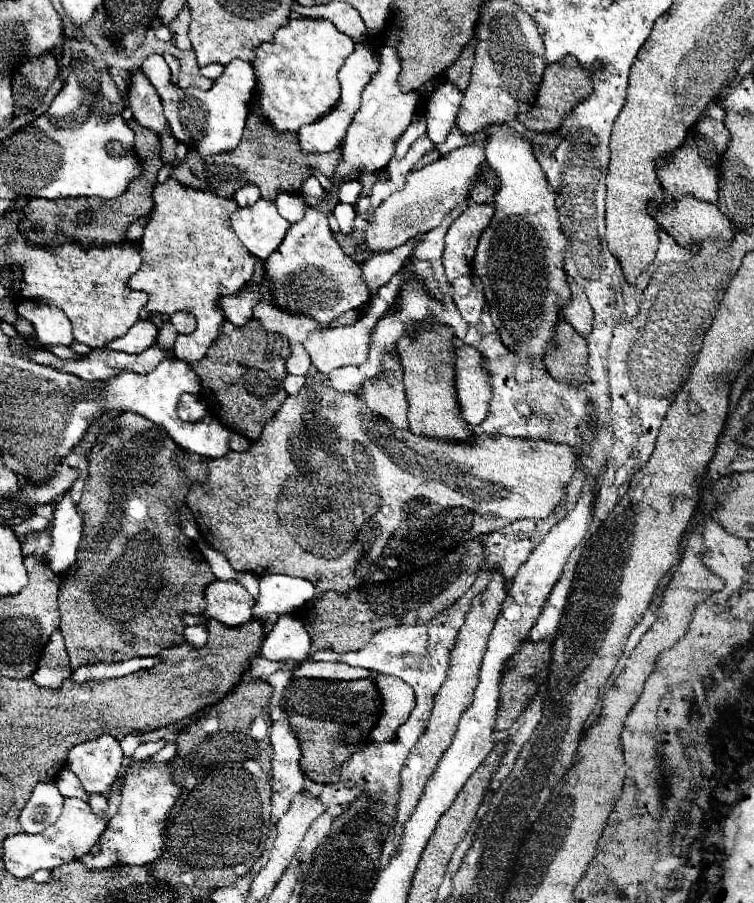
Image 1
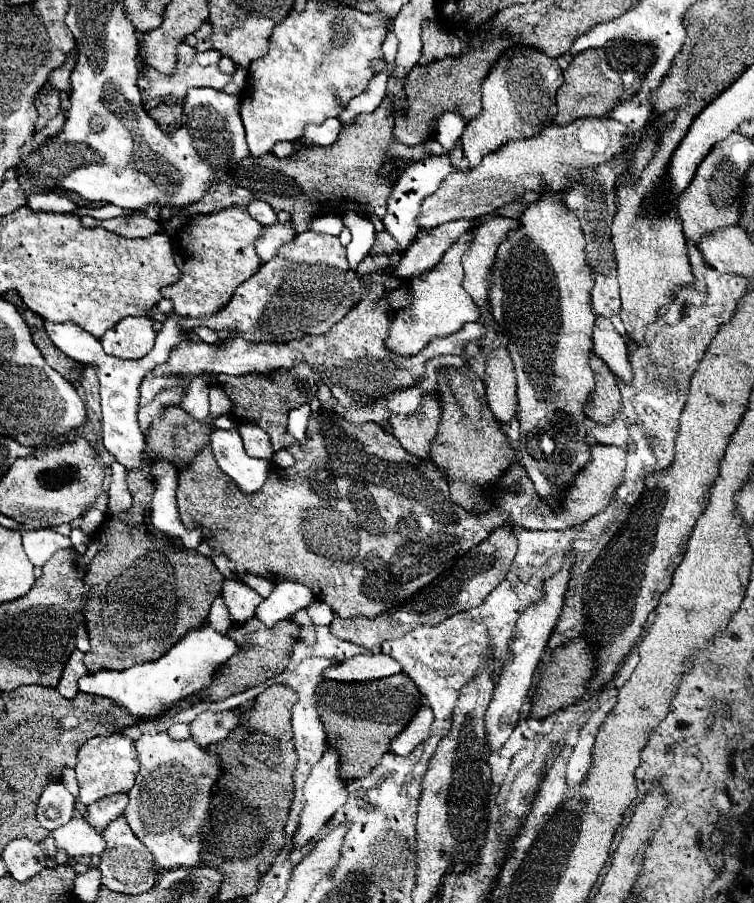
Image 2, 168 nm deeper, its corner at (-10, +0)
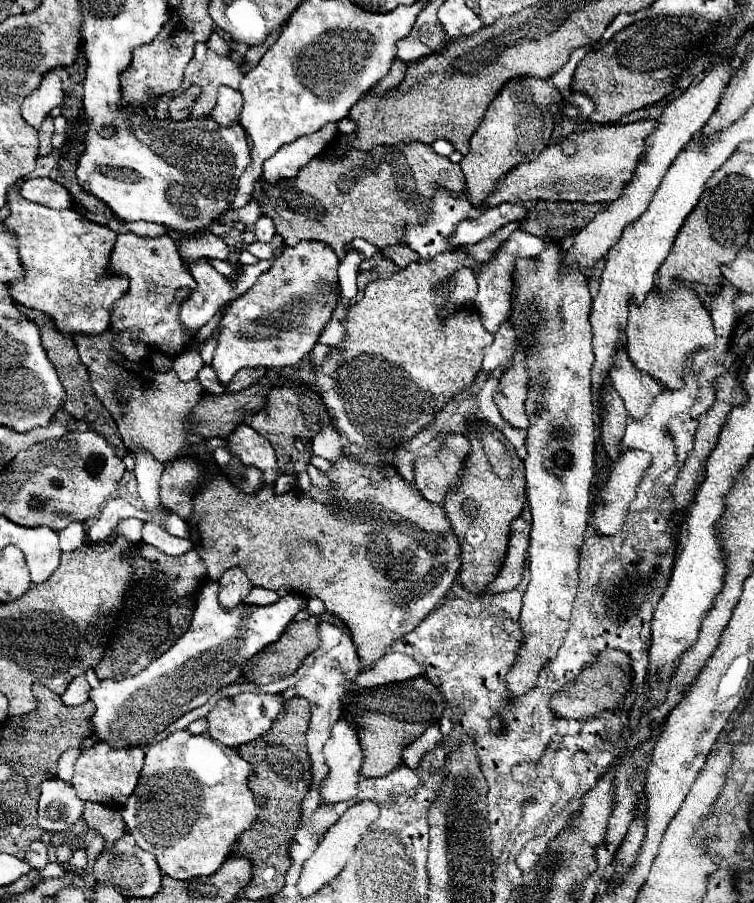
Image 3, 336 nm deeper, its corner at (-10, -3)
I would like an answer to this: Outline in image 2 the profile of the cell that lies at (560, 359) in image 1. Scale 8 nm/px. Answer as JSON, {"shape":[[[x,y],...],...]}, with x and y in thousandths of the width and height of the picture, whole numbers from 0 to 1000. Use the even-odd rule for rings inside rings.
{"shape":[[[782,393],[782,406],[790,417],[790,429],[777,446],[777,460],[790,468],[809,468],[822,451],[817,415],[793,398],[793,393]]]}

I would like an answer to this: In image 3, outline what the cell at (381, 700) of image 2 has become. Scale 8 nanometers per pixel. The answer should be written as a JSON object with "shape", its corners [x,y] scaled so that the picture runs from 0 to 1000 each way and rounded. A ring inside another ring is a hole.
{"shape":[[[549,751],[544,755],[472,764],[456,775],[456,791],[467,793],[477,808],[483,846],[480,859],[512,859],[533,846],[533,831],[557,817],[568,804],[581,802],[592,786],[584,764],[568,751]]]}

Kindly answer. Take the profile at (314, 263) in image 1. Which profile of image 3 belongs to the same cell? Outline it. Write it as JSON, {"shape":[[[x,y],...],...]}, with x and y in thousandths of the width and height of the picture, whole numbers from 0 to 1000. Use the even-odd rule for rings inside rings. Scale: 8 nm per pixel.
{"shape":[[[403,266],[390,275],[382,272],[363,290],[363,295],[355,301],[345,303],[340,315],[324,328],[302,337],[289,361],[289,383],[281,399],[281,408],[286,410],[294,425],[302,425],[318,408],[377,408],[401,401],[401,396],[416,385],[424,365],[435,357],[440,341],[448,334],[448,290],[451,288],[446,286],[443,277],[430,268]]]}

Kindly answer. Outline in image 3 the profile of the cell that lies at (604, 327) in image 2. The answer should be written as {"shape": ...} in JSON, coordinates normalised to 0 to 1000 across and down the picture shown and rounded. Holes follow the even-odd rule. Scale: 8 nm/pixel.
{"shape":[[[820,388],[820,405],[809,412],[809,419],[817,434],[828,441],[836,463],[841,465],[851,465],[859,458],[857,454],[862,452],[865,443],[881,434],[873,423],[838,403],[830,388]]]}

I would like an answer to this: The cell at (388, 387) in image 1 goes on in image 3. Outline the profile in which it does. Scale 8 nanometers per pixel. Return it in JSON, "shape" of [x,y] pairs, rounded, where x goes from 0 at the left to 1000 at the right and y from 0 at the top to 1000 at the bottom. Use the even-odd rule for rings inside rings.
{"shape":[[[599,481],[589,494],[592,498],[584,498],[578,507],[557,507],[549,518],[557,547],[576,558],[586,558],[592,547],[607,538],[615,509],[623,501],[623,487],[618,483]]]}

